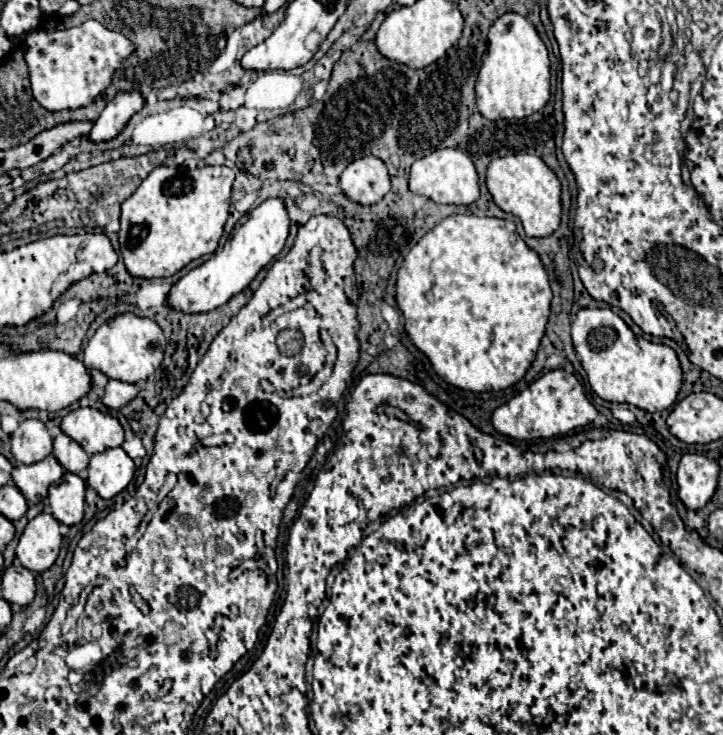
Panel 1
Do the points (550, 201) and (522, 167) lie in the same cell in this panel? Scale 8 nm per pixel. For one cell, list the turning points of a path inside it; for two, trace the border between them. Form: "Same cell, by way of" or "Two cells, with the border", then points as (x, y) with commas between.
Same cell, by way of (531, 187)

